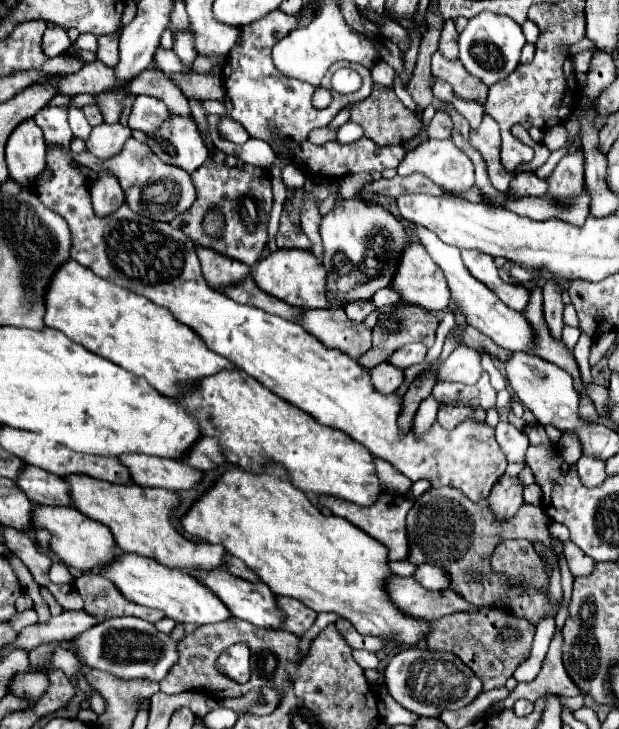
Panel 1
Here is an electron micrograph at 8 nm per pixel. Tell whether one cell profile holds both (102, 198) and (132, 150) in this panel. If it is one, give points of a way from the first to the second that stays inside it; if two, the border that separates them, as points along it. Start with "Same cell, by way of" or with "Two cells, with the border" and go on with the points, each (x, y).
Two cells, with the border (98, 173), (103, 173), (104, 171), (111, 171), (111, 174), (117, 177), (117, 180), (119, 181), (119, 184), (121, 185), (124, 194), (124, 203)

